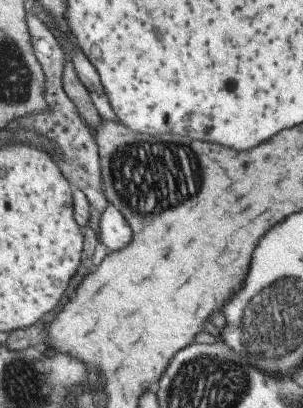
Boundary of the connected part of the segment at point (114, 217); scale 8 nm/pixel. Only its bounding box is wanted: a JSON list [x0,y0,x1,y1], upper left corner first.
[99,204,131,249]

